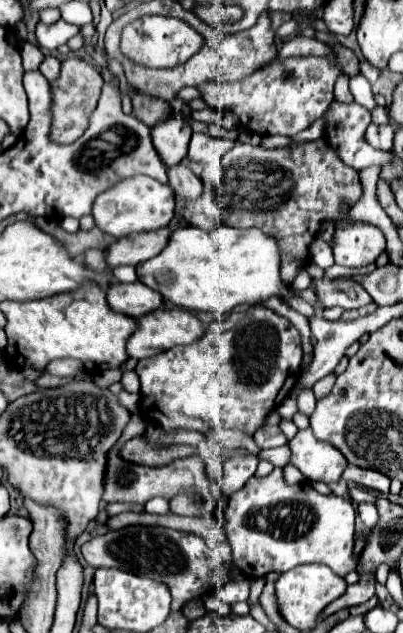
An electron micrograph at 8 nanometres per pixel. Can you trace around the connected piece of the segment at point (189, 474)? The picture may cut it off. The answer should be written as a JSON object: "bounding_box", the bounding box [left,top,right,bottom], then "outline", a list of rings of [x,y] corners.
{"bounding_box":[103,448,209,504],"outline":[[[111,448],[107,454],[107,468],[105,468],[105,478],[103,478],[103,500],[105,502],[145,504],[153,496],[165,496],[167,500],[171,500],[173,494],[181,492],[181,488],[197,488],[197,492],[209,490],[205,464],[199,456],[193,456],[187,460],[173,460],[171,464],[161,466],[161,468],[147,468],[147,466],[137,466],[133,462],[125,462],[119,454],[115,454],[115,448]]]}

